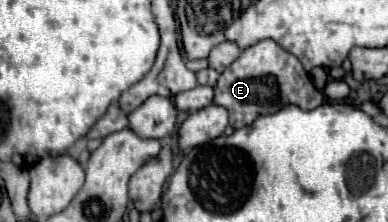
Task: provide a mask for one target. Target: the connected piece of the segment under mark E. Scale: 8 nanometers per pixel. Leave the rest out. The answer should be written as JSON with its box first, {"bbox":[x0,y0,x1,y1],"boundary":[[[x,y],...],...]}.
{"bbox":[215,40,323,128],"boundary":[[[261,40],[241,52],[241,56],[219,76],[215,86],[215,104],[229,110],[231,126],[243,128],[257,116],[277,112],[287,104],[295,104],[303,110],[313,110],[323,104],[323,92],[317,90],[303,70],[297,56],[283,50],[275,40]]]}

